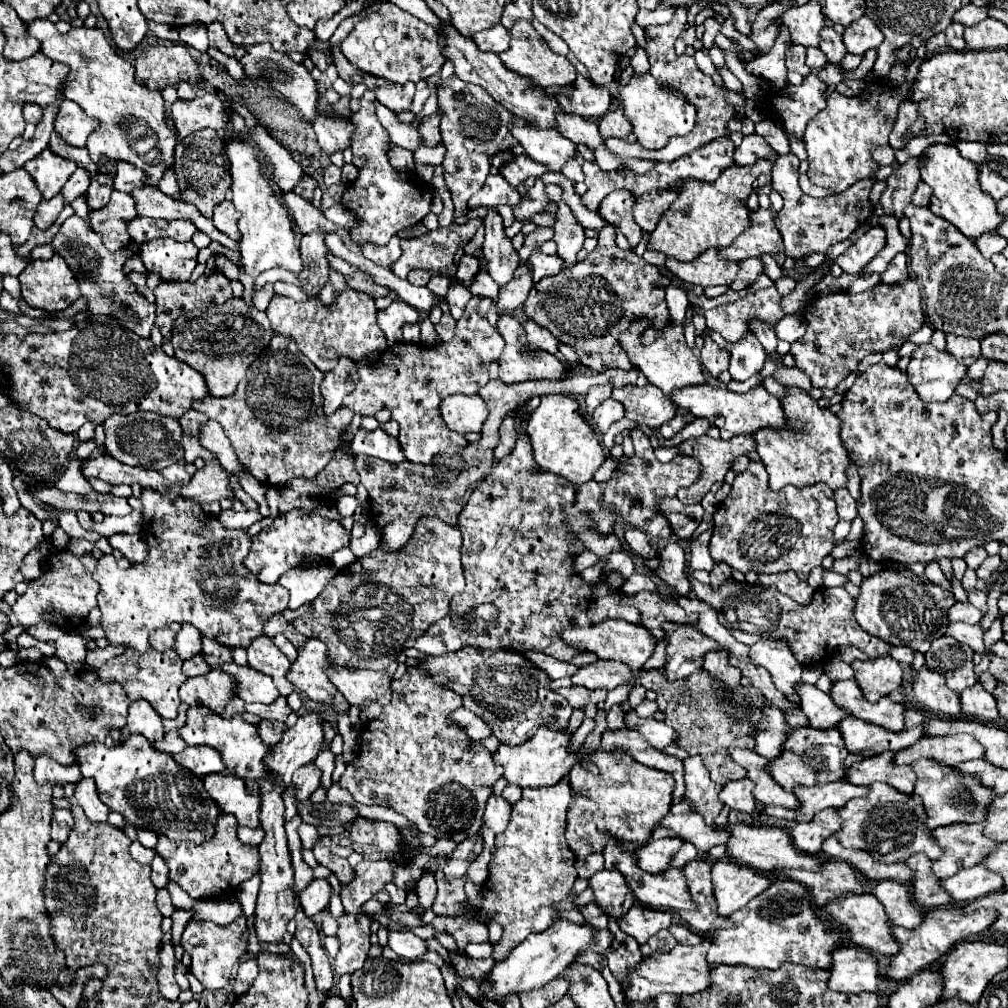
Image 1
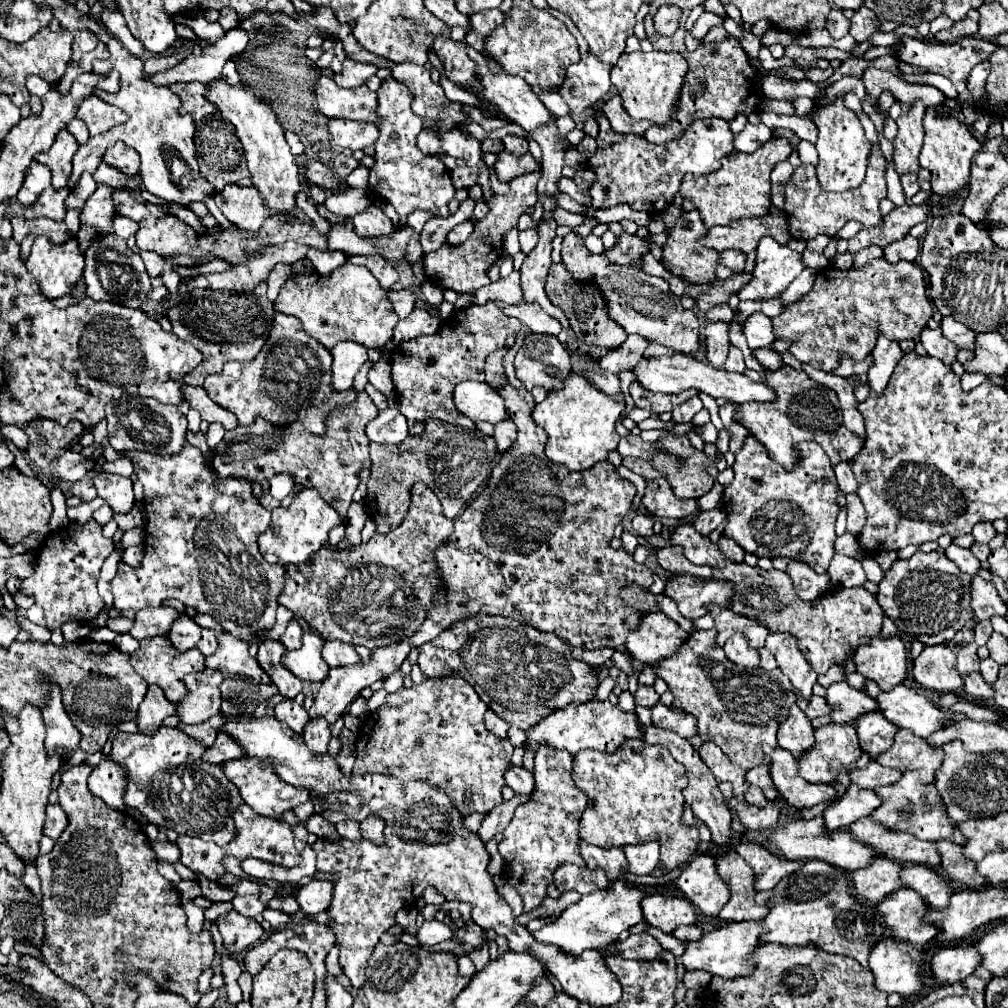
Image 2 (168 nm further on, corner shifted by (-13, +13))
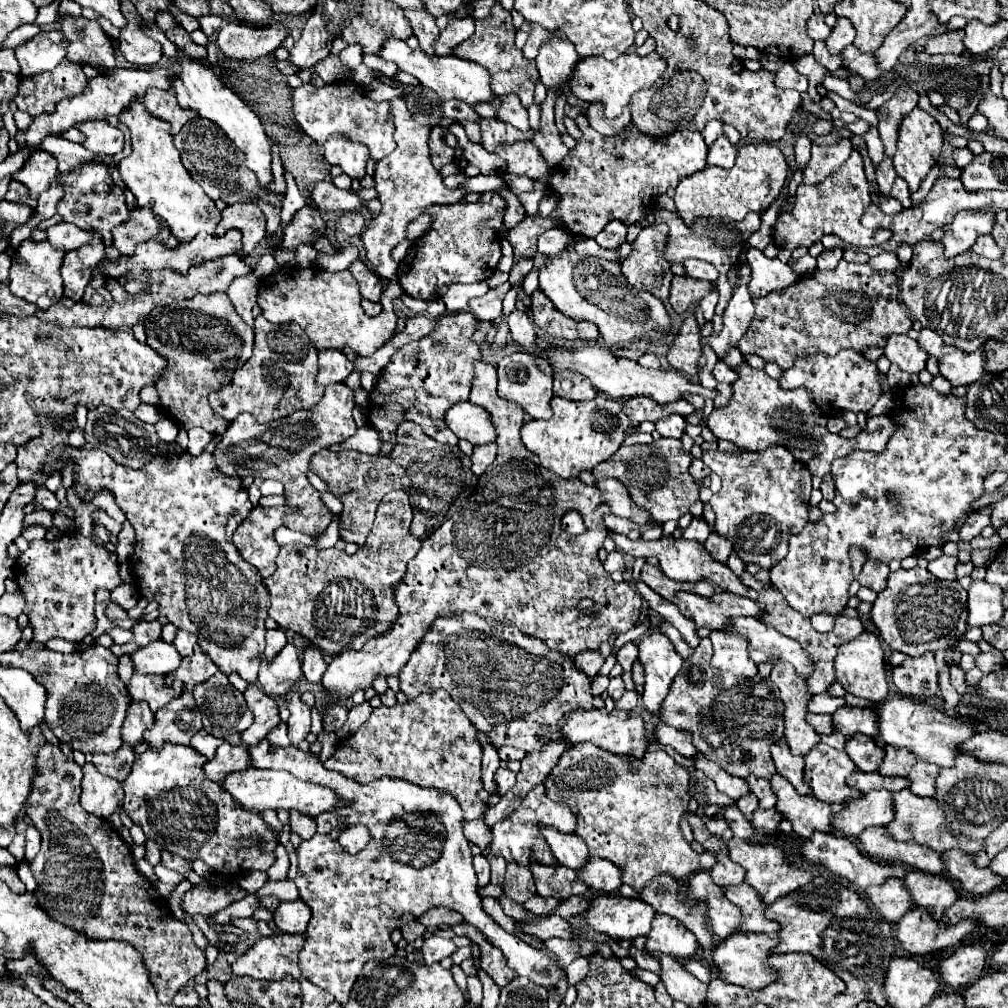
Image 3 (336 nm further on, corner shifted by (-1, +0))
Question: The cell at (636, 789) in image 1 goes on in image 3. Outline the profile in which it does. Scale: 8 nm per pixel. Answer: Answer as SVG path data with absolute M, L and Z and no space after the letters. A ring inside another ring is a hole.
M591 743L571 745L559 757L559 763L553 767L553 771L543 783L547 797L555 803L569 805L569 809L577 817L575 833L587 843L589 855L603 857L615 863L621 869L621 881L633 887L637 893L641 893L643 885L659 873L673 873L677 879L683 879L699 871L709 871L717 863L715 855L709 851L695 853L679 829L679 821L687 811L689 803L689 773L685 771L685 767L681 767L665 751L647 753L641 759L641 769L635 769L633 761L633 757L619 757L615 753L607 753L605 749L599 749Z

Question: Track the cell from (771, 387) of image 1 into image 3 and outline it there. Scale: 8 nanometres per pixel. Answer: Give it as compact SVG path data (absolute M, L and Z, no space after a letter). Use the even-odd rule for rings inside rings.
M653 223L641 229L637 239L633 241L633 251L627 255L621 263L621 273L627 279L627 283L635 289L645 289L651 295L659 297L661 301L667 301L669 287L671 287L671 263L663 259L663 245L667 243L667 227L663 223Z

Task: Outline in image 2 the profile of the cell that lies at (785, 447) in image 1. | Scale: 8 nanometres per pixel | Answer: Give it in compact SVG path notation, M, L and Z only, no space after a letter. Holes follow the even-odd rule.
M783 366L781 370L771 372L765 382L775 388L779 400L765 404L741 404L737 408L737 418L769 450L771 458L777 464L793 470L801 460L801 454L795 446L803 440L819 442L833 466L837 466L839 462L851 462L859 454L863 440L843 426L839 400L833 390L817 384L803 370L795 370L791 366Z

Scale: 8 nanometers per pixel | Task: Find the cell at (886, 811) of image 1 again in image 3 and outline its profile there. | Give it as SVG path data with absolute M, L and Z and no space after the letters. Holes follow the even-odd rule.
M901 789L899 793L893 793L895 797L895 811L897 811L897 817L891 825L887 825L889 833L895 837L895 839L901 839L901 841L907 841L907 839L915 839L917 843L921 845L929 845L931 849L939 851L939 853L945 853L953 847L959 847L967 853L979 853L983 847L985 847L985 841L983 839L969 839L965 835L951 835L951 831L947 831L945 827L945 813L943 809L939 807L937 799L929 799L929 797L917 797L913 795L909 789Z

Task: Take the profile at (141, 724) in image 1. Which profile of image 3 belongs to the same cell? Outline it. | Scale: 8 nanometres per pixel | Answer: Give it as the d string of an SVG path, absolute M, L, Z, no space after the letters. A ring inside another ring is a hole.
M133 701L127 709L127 717L121 727L121 737L131 747L143 743L143 731L151 729L153 725L153 713L147 705L147 701Z

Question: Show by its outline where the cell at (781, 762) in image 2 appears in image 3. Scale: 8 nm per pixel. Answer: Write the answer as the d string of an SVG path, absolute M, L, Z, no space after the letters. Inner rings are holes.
M779 775L771 779L771 787L777 795L777 809L785 815L785 819L791 821L793 831L801 839L811 839L815 831L831 833L831 815L845 809L845 805L827 805L811 795L799 795L795 789L791 789L791 783Z

